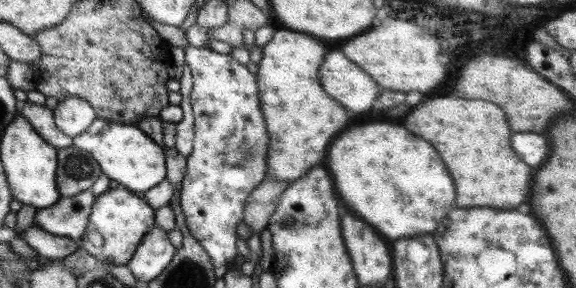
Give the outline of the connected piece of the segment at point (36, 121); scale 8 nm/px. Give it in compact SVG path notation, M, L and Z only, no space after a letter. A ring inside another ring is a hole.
M24 101L19 103L18 113L26 118L40 139L48 143L50 147L58 150L72 145L71 139L56 128L56 124L53 122L53 113L47 106Z

